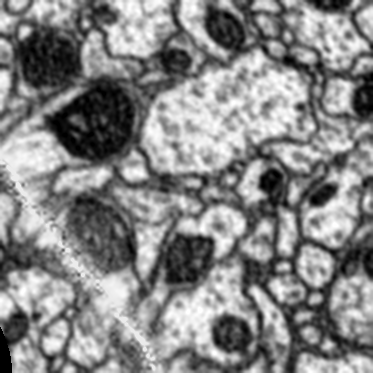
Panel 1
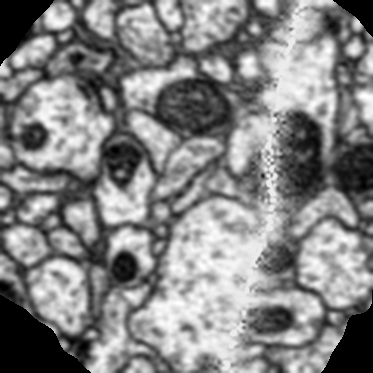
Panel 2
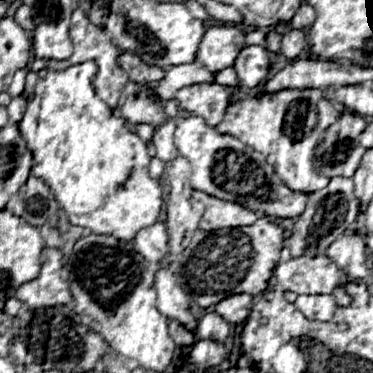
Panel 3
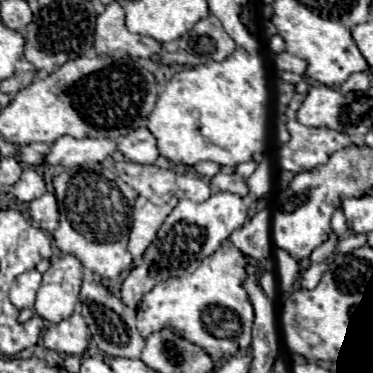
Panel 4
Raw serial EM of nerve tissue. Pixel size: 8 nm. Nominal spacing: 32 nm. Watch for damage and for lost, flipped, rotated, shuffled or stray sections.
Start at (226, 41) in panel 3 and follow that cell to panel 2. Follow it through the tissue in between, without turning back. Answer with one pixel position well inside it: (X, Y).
(28, 246)

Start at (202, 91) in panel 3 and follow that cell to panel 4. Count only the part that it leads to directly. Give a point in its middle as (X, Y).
(255, 239)

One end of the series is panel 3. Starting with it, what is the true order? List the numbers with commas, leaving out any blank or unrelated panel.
3, 4, 1, 2

